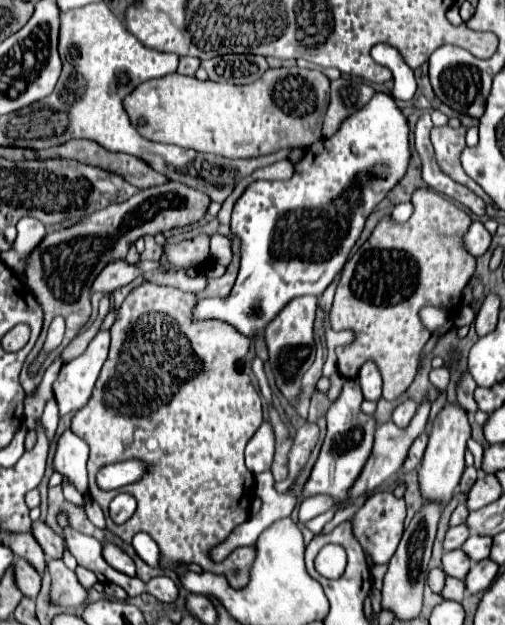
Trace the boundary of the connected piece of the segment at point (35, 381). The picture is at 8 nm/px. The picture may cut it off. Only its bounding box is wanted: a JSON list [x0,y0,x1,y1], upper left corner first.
[20,363,44,395]

